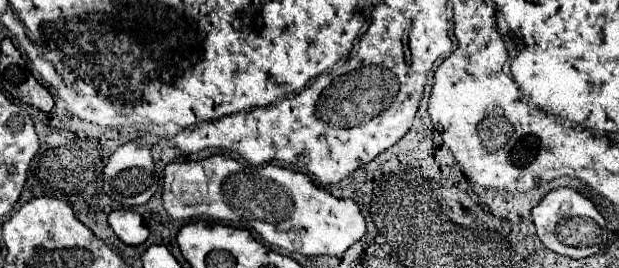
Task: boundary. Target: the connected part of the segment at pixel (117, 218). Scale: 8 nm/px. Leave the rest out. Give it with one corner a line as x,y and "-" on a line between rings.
130,209
112,211
108,221
110,221
110,227
114,229
114,233
126,245
142,245
148,239
148,227
144,225
142,217

